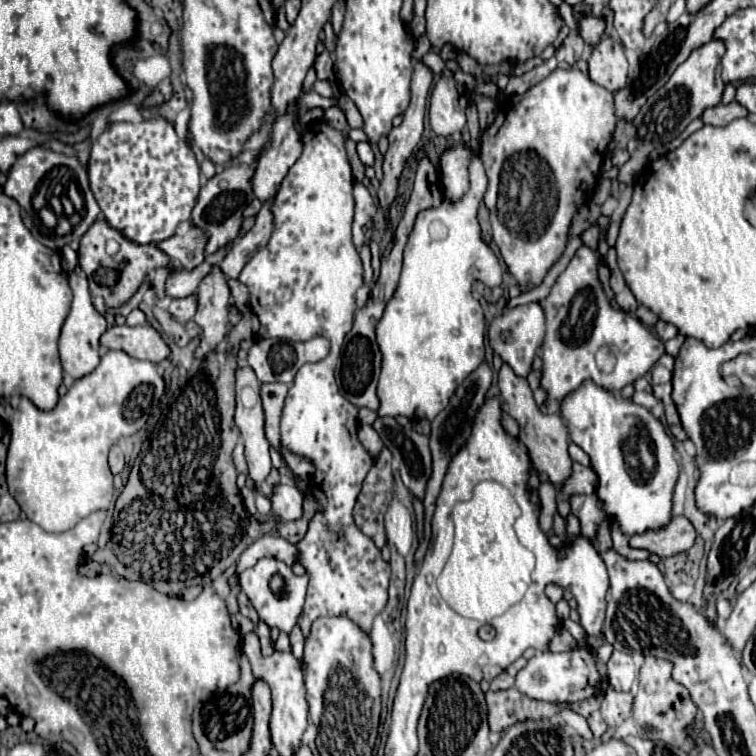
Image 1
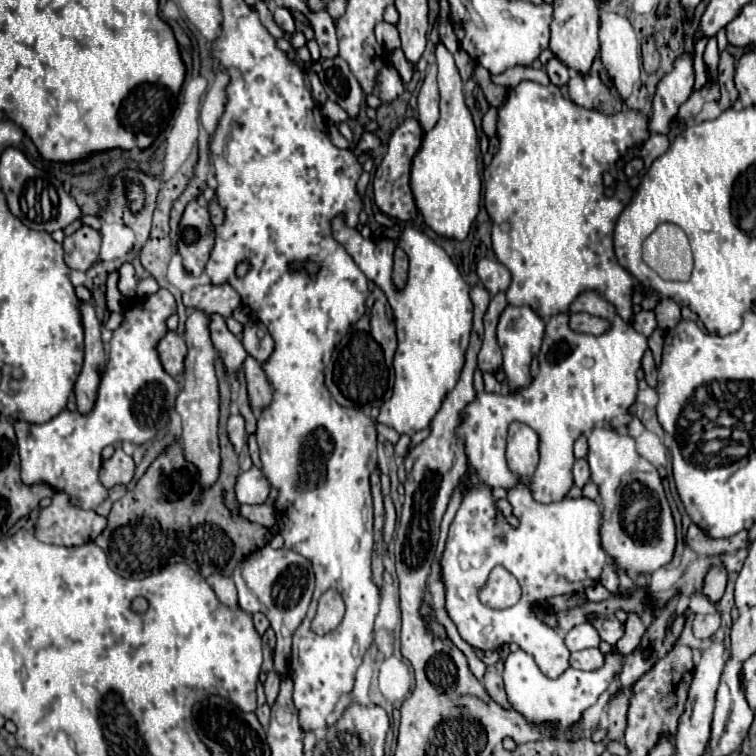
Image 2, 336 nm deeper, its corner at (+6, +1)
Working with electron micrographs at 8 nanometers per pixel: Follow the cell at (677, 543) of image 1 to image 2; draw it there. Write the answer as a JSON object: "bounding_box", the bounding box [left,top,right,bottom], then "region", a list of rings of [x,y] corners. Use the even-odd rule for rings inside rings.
{"bounding_box":[686,524,748,556],"region":[[[696,524],[688,526],[686,532],[686,546],[692,548],[698,554],[706,554],[706,556],[718,556],[730,550],[738,550],[738,548],[746,548],[748,546],[748,532],[738,532],[732,538],[724,538],[724,540],[712,540],[708,538]]]}

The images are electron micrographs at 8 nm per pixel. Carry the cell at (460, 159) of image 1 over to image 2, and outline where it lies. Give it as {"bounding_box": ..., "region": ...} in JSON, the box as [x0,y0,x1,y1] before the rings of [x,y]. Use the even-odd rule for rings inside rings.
{"bounding_box":[412,42,480,240],"region":[[[440,42],[436,46],[438,86],[440,86],[440,120],[424,136],[422,146],[412,162],[412,194],[426,224],[440,236],[464,240],[480,208],[480,174],[476,162],[478,136],[472,114],[464,104],[462,80],[454,64],[454,56]]]}

